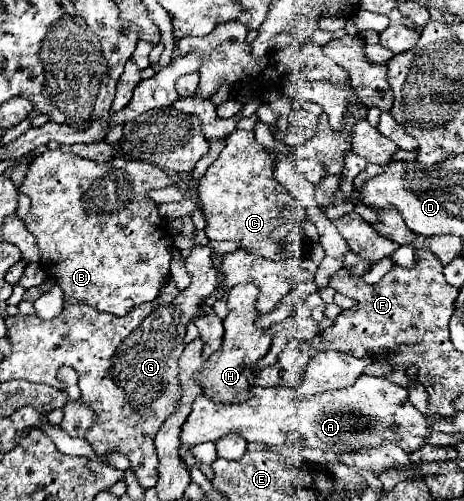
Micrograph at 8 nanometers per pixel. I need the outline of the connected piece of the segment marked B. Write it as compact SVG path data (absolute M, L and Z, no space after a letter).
M46 149L44 153L40 153L38 157L34 157L34 161L30 163L30 171L20 187L22 193L26 193L32 199L30 211L24 217L24 223L28 227L28 231L36 237L36 245L40 249L40 261L44 271L48 271L48 275L52 275L52 279L58 283L58 287L64 291L64 297L68 303L78 303L78 301L86 301L90 307L122 317L126 315L132 307L142 305L146 301L152 301L158 297L162 281L166 281L166 277L170 277L170 235L172 229L166 227L166 221L160 217L158 213L158 205L148 197L150 189L158 189L158 187L166 187L172 185L172 179L156 165L144 163L144 161L134 161L134 159L124 159L124 157L114 157L110 163L94 163L88 159L82 159L78 155L70 155L70 153L62 153L60 149Z

